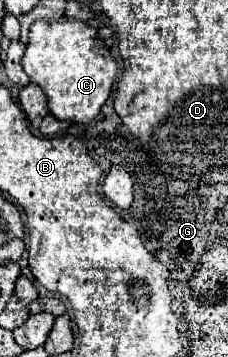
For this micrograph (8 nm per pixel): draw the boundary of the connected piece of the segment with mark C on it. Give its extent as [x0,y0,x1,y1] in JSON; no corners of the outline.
[22,17,118,125]

